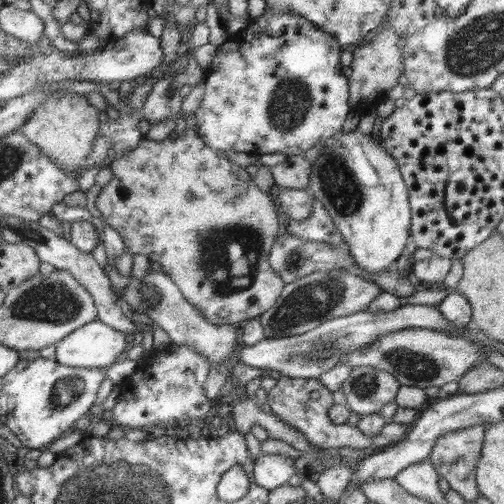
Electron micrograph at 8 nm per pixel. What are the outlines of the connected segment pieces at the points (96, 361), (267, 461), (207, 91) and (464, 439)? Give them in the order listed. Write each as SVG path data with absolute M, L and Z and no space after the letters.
M99 320L82 326L56 346L57 362L65 366L109 368L127 348L127 334Z
M262 453L254 458L253 483L267 491L287 483L295 474L293 462L283 455Z
M265 11L262 16L257 19L257 24L253 24L250 28L251 33L246 38L229 38L219 47L215 56L213 56L206 77L204 78L204 93L198 109L194 110L197 135L202 138L203 143L207 147L215 151L235 151L246 154L254 154L260 156L264 154L281 153L286 156L301 155L310 148L321 149L328 139L336 137L341 133L341 124L345 120L345 116L349 114L348 105L348 86L345 76L342 75L341 66L338 62L339 52L342 50L332 38L331 35L317 29L311 22L307 21L299 15L291 13L291 11L283 11L273 13L273 11Z
M477 424L439 435L438 439L433 443L427 458L438 476L443 477L447 481L449 489L455 491L465 502L477 499L478 491L474 472L480 448L482 447L485 429L485 424Z

